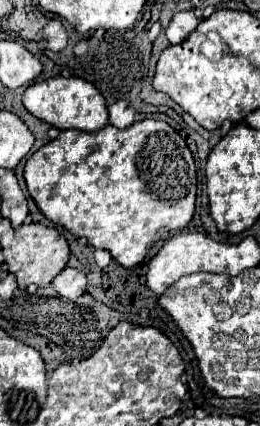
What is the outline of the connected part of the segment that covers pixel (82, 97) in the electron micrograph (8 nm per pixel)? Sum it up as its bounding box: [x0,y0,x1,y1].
[23,76,109,132]

